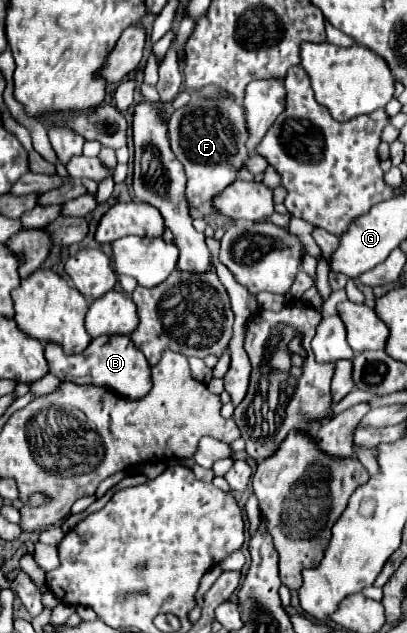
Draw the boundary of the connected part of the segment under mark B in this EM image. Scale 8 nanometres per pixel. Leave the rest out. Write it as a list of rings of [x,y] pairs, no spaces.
[[[127,336],[93,338],[89,348],[81,356],[65,356],[61,348],[53,348],[51,344],[47,344],[45,358],[49,362],[49,372],[59,380],[67,380],[73,384],[97,384],[97,386],[113,388],[117,394],[129,400],[139,400],[151,390],[151,366]]]

